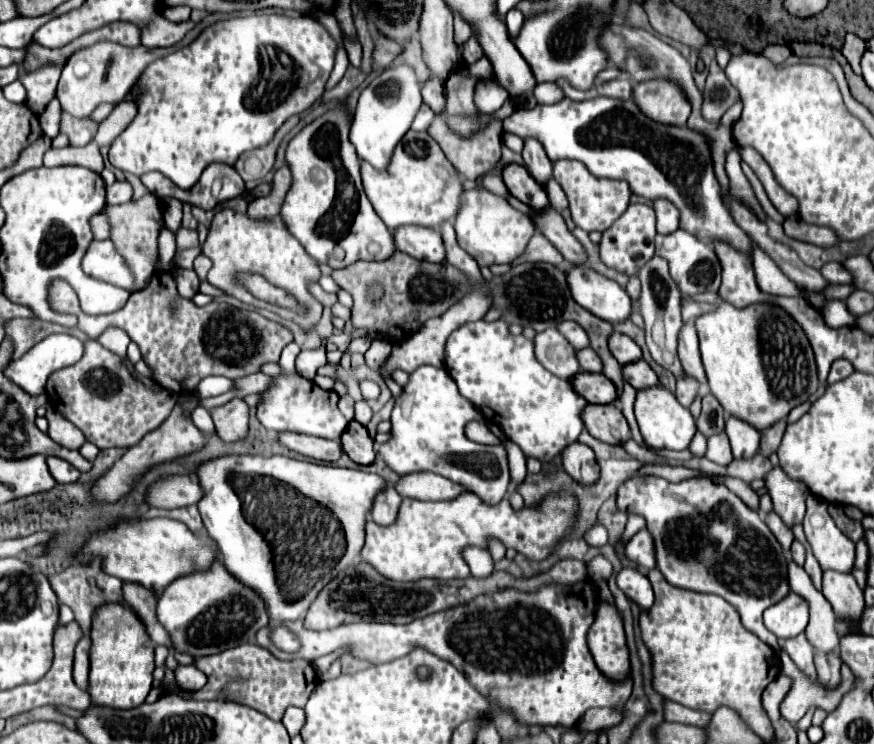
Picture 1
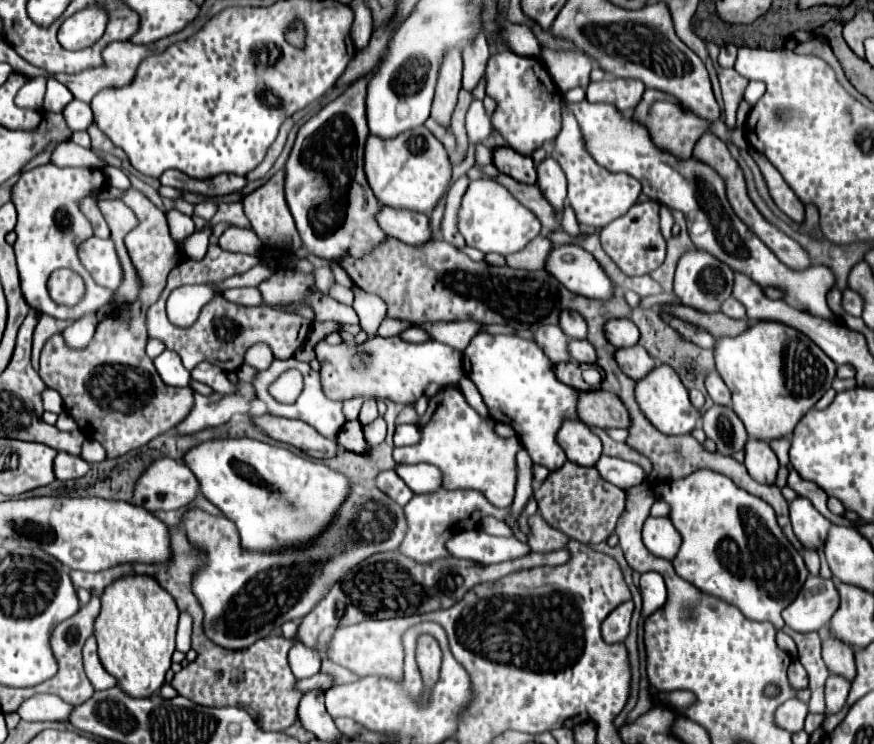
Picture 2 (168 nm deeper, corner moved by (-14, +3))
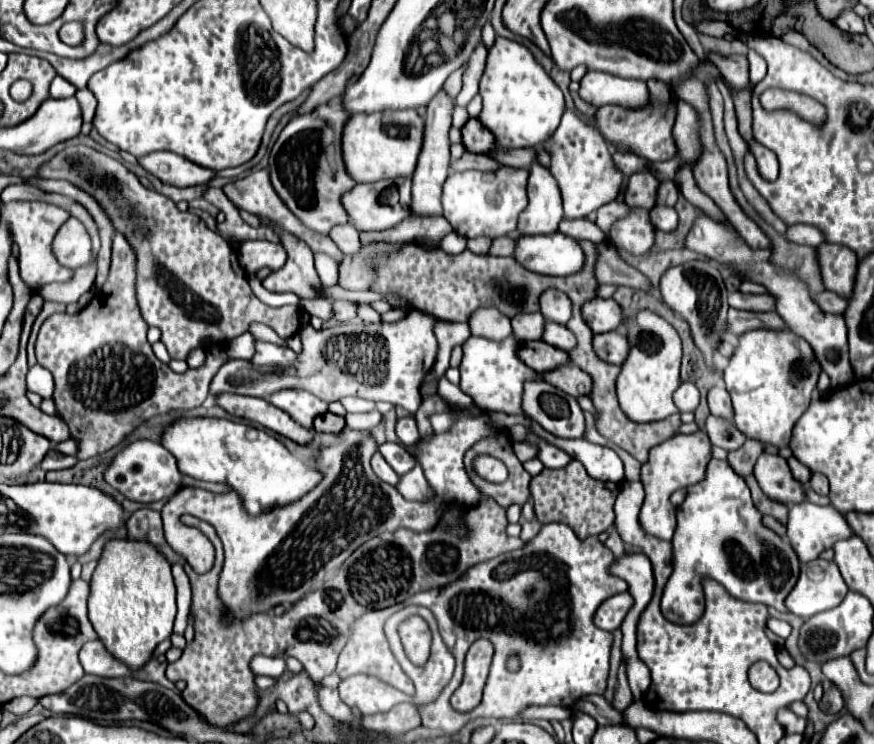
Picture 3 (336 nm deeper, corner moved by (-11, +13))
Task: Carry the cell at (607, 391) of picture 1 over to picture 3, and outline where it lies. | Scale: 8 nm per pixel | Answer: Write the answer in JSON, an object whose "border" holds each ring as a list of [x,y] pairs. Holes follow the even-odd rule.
{"border":[[[543,341],[523,343],[523,347],[519,349],[519,357],[523,359],[523,363],[527,363],[529,367],[533,367],[539,373],[547,373],[547,371],[553,371],[553,369],[569,363],[567,351],[551,347]]]}

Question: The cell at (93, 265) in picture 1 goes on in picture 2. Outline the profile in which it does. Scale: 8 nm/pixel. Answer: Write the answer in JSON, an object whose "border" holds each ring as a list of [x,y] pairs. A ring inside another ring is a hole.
{"border":[[[90,237],[82,241],[82,245],[78,245],[78,259],[98,285],[108,289],[116,289],[120,285],[122,269],[110,239]]]}

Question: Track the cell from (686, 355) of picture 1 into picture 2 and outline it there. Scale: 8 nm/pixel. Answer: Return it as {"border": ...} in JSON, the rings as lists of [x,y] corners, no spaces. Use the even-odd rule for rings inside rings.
{"border":[[[710,373],[706,377],[706,391],[716,405],[730,405],[730,391],[718,373]]]}

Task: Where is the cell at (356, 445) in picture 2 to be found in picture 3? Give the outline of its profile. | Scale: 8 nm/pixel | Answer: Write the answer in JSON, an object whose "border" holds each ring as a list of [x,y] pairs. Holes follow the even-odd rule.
{"border":[[[327,413],[327,415],[321,415],[315,419],[315,431],[319,431],[319,433],[339,433],[343,429],[345,429],[345,417]]]}

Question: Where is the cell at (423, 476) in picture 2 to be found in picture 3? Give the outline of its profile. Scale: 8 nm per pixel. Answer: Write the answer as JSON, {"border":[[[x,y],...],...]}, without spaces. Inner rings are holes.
{"border":[[[383,443],[379,447],[379,453],[385,457],[385,461],[393,467],[397,475],[405,475],[417,465],[415,457],[409,451],[405,451],[403,445],[397,445],[397,443]]]}

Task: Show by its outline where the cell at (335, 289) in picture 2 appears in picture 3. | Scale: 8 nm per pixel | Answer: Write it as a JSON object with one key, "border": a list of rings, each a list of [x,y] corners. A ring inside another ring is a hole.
{"border":[[[315,255],[315,267],[317,267],[317,273],[319,273],[323,285],[331,287],[331,285],[339,283],[339,265],[331,257]]]}

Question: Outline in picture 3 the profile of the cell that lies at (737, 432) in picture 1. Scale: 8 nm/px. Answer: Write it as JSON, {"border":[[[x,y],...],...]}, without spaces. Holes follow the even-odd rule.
{"border":[[[763,451],[755,463],[755,479],[763,493],[771,495],[771,499],[779,499],[787,505],[805,499],[803,485],[793,479],[787,461],[781,455]]]}

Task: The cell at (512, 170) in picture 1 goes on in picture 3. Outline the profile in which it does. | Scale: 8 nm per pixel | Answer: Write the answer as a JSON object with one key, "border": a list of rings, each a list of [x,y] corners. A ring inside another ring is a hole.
{"border":[[[469,119],[463,127],[463,145],[471,153],[491,153],[497,147],[495,135],[481,125],[479,119]]]}

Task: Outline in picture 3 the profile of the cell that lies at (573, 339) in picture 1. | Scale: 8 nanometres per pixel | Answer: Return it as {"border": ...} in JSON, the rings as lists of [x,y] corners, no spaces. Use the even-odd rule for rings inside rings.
{"border":[[[545,291],[541,295],[541,313],[547,321],[553,321],[553,323],[561,323],[561,325],[567,325],[567,321],[571,319],[571,299],[567,295],[563,295],[561,291]]]}

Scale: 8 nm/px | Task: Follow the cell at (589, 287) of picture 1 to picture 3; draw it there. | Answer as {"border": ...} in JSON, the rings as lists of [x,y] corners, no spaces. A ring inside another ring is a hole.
{"border":[[[555,231],[551,235],[525,235],[517,239],[515,259],[535,273],[567,277],[575,275],[585,265],[585,255],[579,245],[569,235]]]}

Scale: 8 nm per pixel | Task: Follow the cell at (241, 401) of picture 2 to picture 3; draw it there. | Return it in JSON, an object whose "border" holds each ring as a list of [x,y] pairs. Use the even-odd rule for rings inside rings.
{"border":[[[411,311],[395,323],[365,325],[361,321],[347,321],[321,331],[307,323],[303,327],[303,351],[295,367],[275,371],[255,367],[251,361],[229,359],[213,377],[209,395],[217,397],[221,393],[239,393],[267,399],[271,391],[279,391],[283,387],[303,387],[327,403],[353,395],[371,401],[389,401],[391,405],[401,405],[415,415],[421,405],[419,385],[431,371],[439,351],[439,343],[433,335],[433,321],[435,319],[419,311]]]}

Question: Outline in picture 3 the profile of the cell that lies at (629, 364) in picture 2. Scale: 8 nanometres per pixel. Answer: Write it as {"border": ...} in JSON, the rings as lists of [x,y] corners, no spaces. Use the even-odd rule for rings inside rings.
{"border":[[[617,331],[595,335],[595,353],[607,363],[623,365],[629,355],[629,341]]]}

